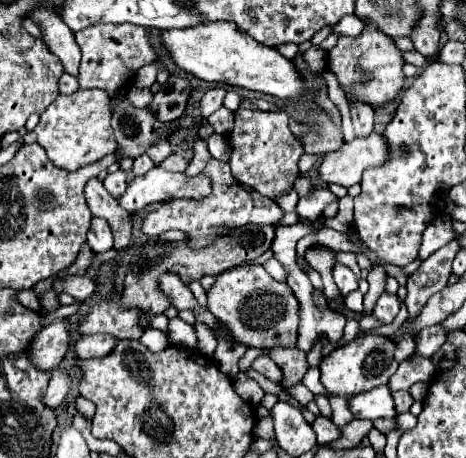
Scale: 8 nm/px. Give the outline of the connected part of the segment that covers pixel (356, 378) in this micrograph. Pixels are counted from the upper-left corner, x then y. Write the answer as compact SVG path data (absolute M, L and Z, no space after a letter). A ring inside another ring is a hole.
M360 335L354 341L336 347L328 357L324 357L320 363L322 385L330 391L328 400L334 411L332 421L336 423L336 427L344 427L354 419L348 408L349 397L388 383L388 379L396 373L396 369L398 361L394 359L394 347L392 343L388 343L388 337L384 335Z

